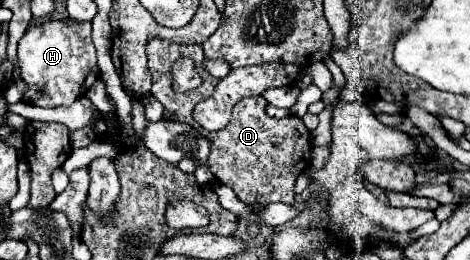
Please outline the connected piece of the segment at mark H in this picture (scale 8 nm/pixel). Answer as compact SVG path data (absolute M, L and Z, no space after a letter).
M47 20L43 24L33 24L27 28L23 38L17 46L17 68L21 80L27 84L29 92L25 92L25 102L43 108L59 108L71 106L79 96L83 96L91 84L99 78L95 46L91 42L91 22L61 22L61 20Z

